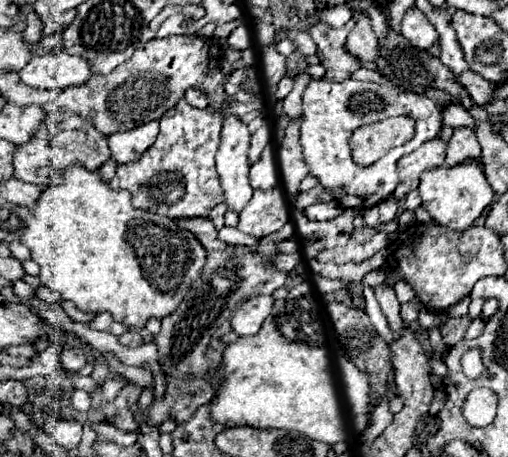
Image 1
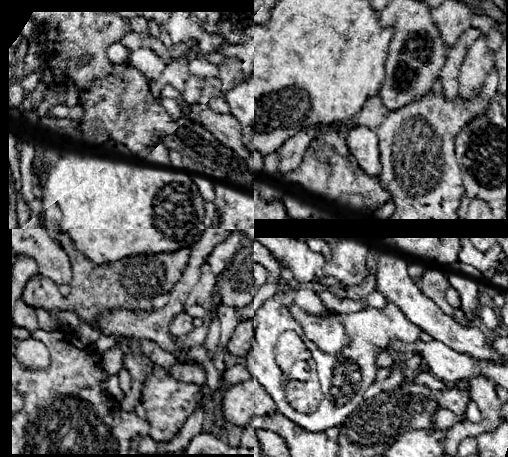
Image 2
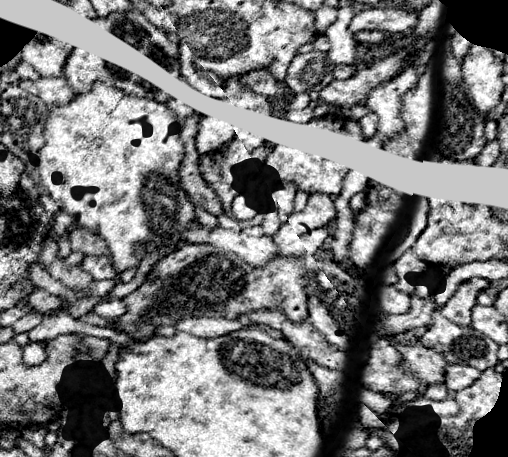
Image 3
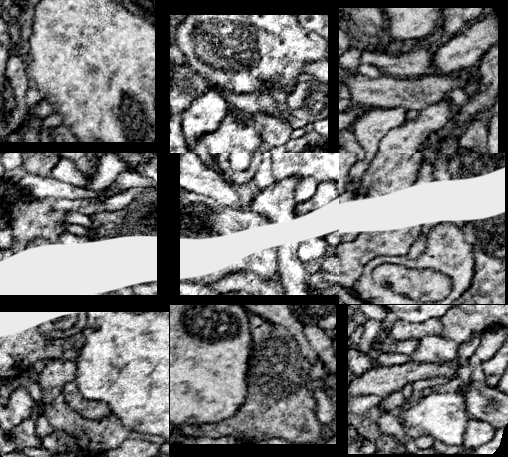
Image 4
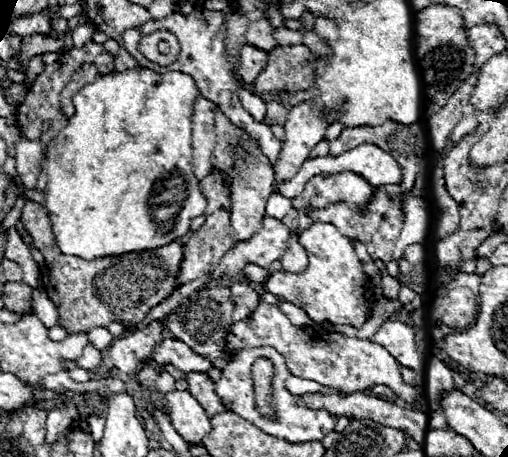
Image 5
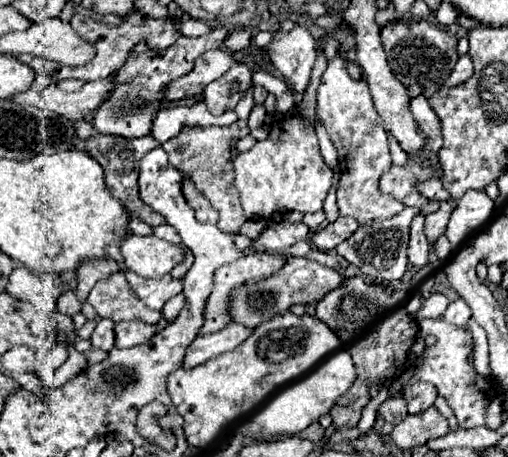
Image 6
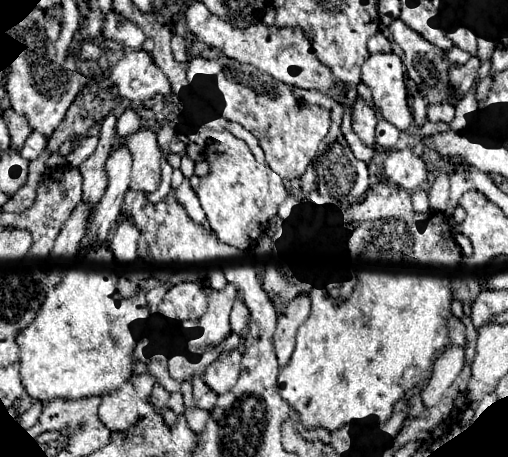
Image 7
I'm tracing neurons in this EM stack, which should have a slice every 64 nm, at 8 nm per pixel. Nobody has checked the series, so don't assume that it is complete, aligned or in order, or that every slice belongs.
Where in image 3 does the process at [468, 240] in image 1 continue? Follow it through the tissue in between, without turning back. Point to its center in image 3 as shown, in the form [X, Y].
[381, 376]

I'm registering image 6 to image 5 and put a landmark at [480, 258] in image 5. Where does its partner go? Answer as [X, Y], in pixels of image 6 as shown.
[164, 2]

